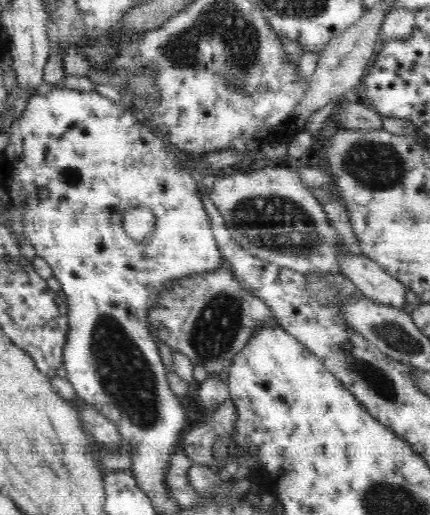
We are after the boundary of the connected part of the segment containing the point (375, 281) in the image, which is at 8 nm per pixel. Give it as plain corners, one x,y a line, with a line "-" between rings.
347,246
339,251
340,273
346,275
364,296
378,304
402,310
406,302
405,288
378,263
364,255
354,256

